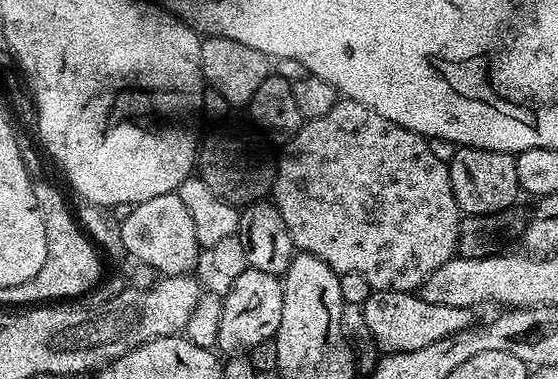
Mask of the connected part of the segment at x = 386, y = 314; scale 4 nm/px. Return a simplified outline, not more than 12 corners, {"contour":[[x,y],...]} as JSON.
{"contour":[[405,290],[361,308],[379,351],[416,352],[476,322]]}

